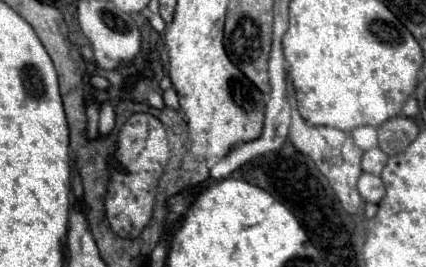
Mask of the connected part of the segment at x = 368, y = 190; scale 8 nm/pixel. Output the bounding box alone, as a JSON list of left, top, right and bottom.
[358,173,384,203]

